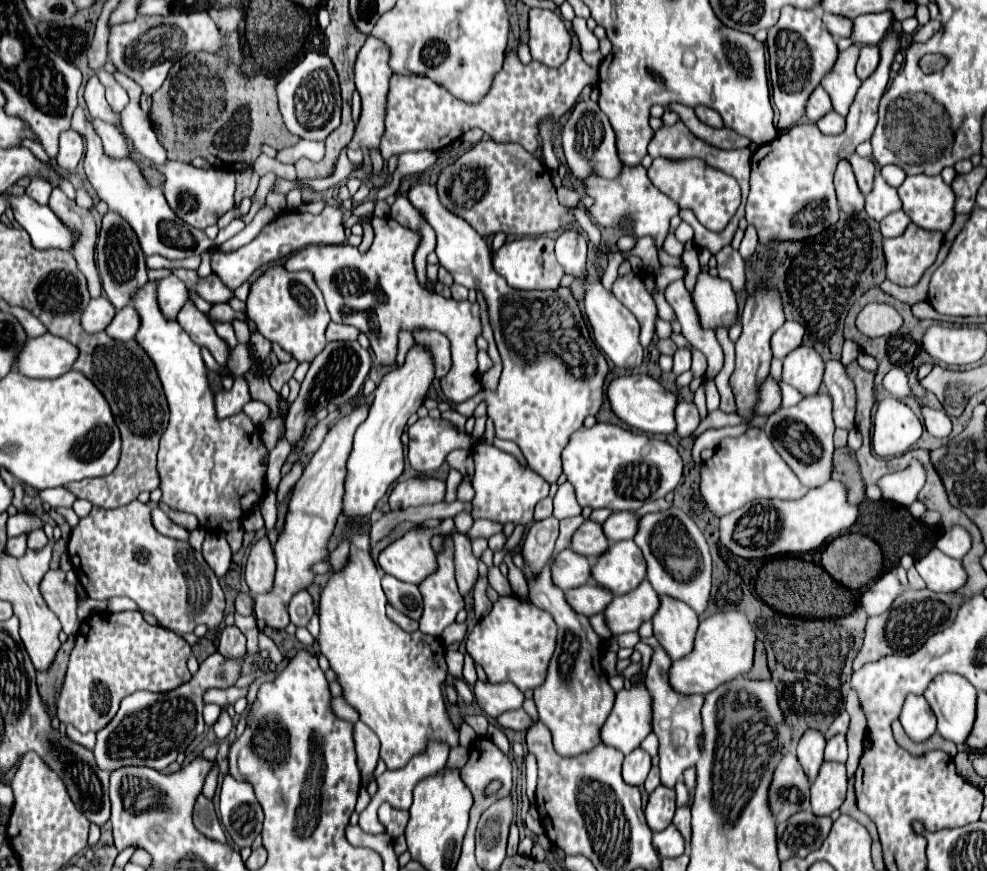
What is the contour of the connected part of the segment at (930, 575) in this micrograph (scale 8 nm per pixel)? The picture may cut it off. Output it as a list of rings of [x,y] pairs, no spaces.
[[[933,548],[925,558],[915,564],[919,576],[933,592],[957,592],[967,584],[967,572],[961,560],[949,558],[941,550]]]

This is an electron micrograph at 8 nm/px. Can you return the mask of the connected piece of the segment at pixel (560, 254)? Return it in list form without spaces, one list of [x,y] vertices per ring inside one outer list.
[[[565,230],[561,236],[557,236],[555,254],[561,266],[565,268],[565,274],[573,274],[575,278],[581,278],[585,274],[587,240],[581,232]]]

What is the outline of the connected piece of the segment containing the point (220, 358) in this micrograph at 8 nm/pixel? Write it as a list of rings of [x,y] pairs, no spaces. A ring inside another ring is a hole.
[[[187,300],[181,308],[181,312],[177,314],[177,322],[179,326],[189,334],[189,338],[199,344],[199,346],[207,346],[213,354],[213,358],[219,364],[227,362],[227,344],[217,336],[217,332],[213,330],[213,326],[209,326],[209,318],[207,314],[199,312],[197,306]]]

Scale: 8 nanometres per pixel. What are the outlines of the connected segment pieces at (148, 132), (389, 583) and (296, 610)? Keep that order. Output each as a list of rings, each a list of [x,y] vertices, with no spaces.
[[[117,72],[115,78],[127,90],[127,94],[129,94],[129,104],[121,112],[123,130],[127,132],[127,136],[133,142],[137,152],[141,152],[145,158],[161,164],[161,160],[167,160],[167,152],[165,152],[163,144],[157,140],[157,136],[153,132],[151,120],[147,116],[141,116],[141,108],[139,108],[141,88],[137,86],[135,80],[129,80],[129,76],[125,76],[121,72]]]
[[[385,576],[383,578],[383,592],[393,608],[397,608],[399,612],[403,612],[405,616],[409,616],[413,620],[421,618],[423,600],[421,600],[419,588],[415,584],[407,584],[407,582],[401,582],[393,576]]]
[[[303,590],[299,592],[297,598],[289,602],[289,616],[295,626],[307,626],[313,614],[315,614],[315,606],[313,606],[313,598],[309,592]]]

